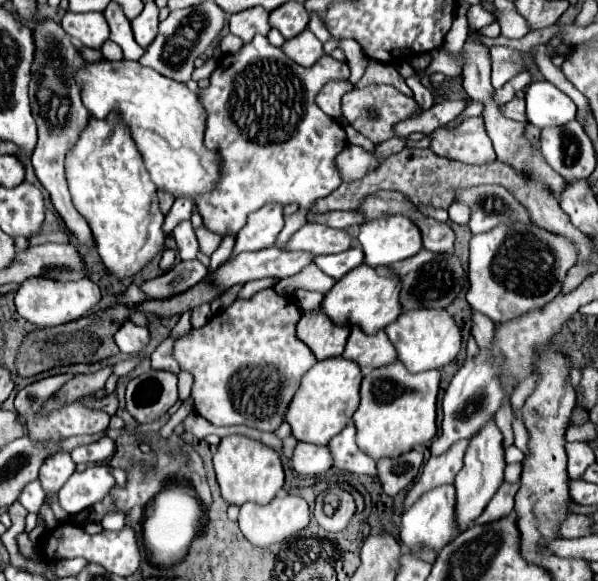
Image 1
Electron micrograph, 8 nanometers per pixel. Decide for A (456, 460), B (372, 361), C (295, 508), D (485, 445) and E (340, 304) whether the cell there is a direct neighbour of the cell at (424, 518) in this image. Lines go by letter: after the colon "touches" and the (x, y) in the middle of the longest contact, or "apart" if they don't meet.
A: touches (425, 493)
B: apart
C: apart
D: touches (456, 508)
E: apart

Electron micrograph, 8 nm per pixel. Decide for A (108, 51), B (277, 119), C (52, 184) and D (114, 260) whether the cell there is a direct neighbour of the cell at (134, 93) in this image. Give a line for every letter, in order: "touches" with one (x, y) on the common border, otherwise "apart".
A: touches (112, 60)
B: touches (207, 147)
C: touches (79, 89)
D: touches (134, 143)

